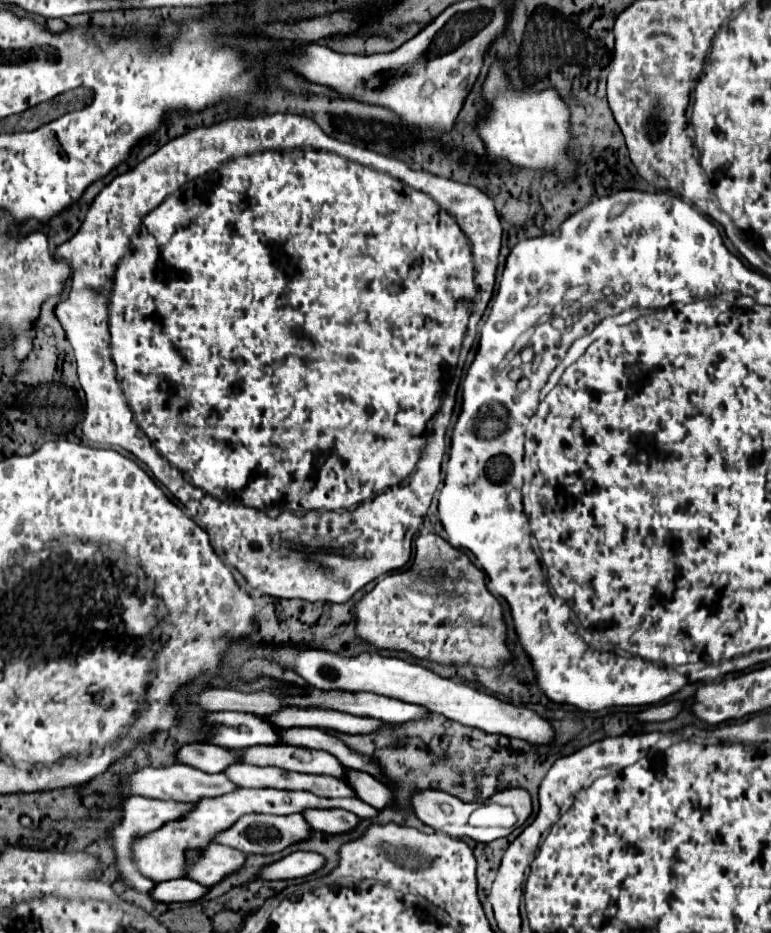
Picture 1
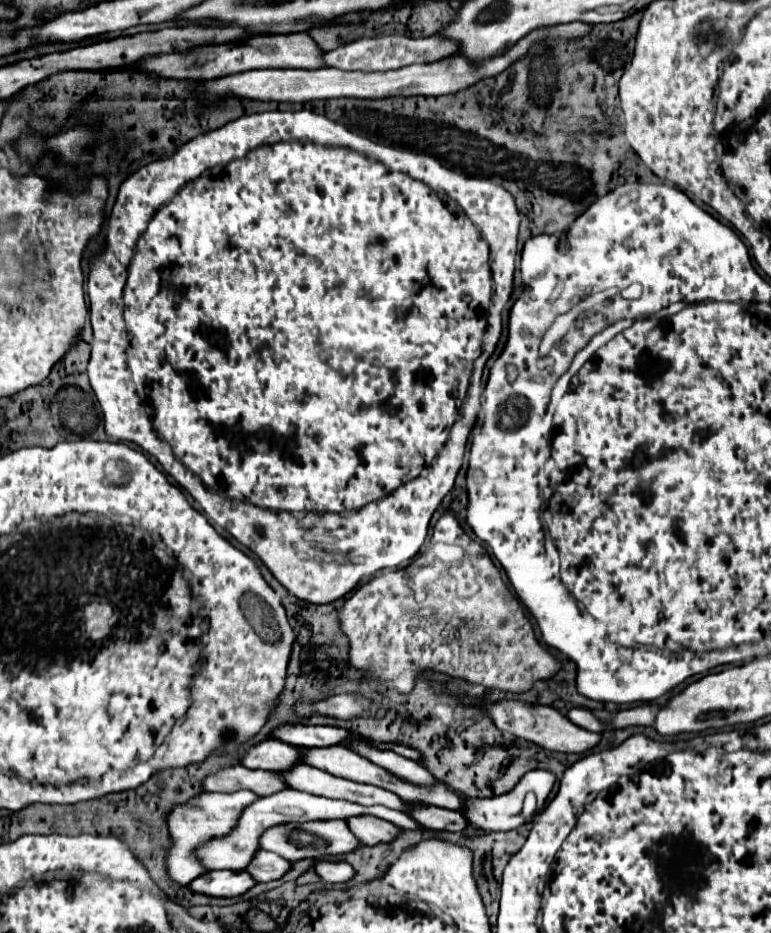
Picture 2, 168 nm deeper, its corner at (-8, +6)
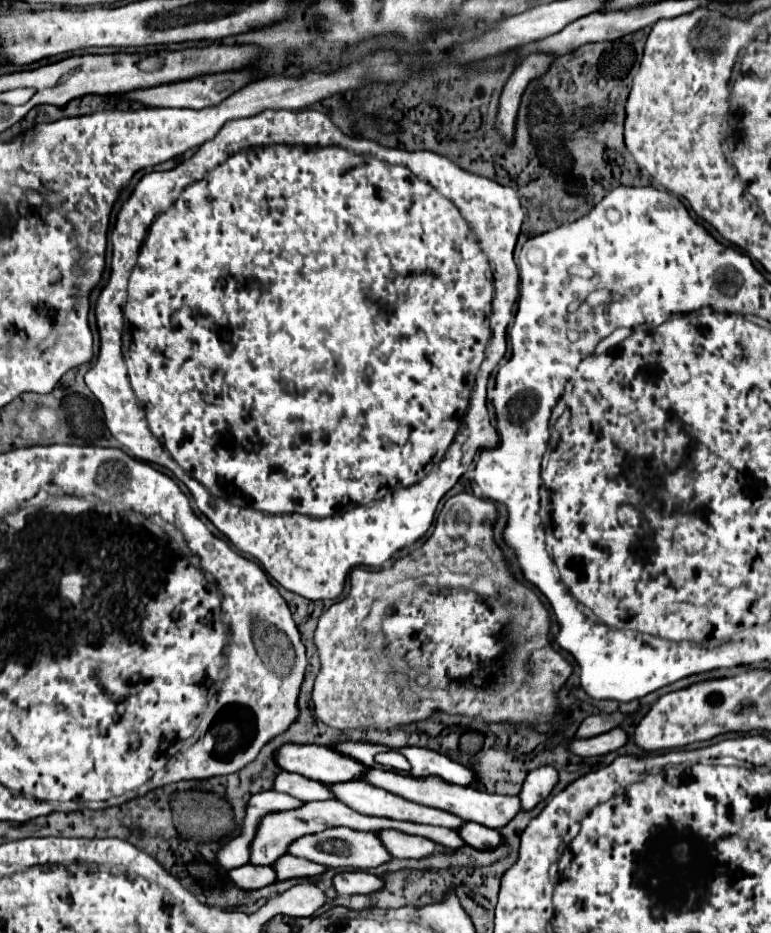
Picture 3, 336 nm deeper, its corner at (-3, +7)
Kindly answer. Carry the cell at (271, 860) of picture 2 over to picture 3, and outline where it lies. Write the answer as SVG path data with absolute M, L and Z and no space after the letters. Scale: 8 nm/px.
M294 855L280 857L270 867L276 871L276 881L284 881L284 879L292 879L292 877L316 877L326 871L324 865L312 863L308 859L294 857Z

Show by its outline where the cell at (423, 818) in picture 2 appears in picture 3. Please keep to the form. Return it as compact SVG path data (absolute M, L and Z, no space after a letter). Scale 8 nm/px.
M464 821L462 829L458 829L456 833L460 833L464 843L474 849L492 849L492 847L500 845L500 841L502 841L498 831L478 825L478 823L470 823L470 821Z

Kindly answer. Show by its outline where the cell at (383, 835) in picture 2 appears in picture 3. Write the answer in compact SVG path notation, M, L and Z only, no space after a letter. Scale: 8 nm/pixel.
M382 831L376 833L382 841L382 845L386 845L386 851L392 857L406 857L406 859L422 859L428 857L432 853L438 851L450 851L448 847L440 847L424 837L416 837L416 835L408 835L408 833L398 833L398 831Z

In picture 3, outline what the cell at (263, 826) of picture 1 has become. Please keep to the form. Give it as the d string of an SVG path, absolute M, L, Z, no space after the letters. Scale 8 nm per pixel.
M332 827L332 829L324 829L322 833L300 837L298 841L294 841L294 845L290 845L290 855L304 857L326 867L352 867L360 871L378 867L392 859L392 855L382 847L376 833L362 833L356 829L346 829L346 827Z

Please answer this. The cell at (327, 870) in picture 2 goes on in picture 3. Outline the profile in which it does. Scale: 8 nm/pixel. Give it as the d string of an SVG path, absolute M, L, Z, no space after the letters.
M344 871L334 875L332 885L340 895L354 895L354 893L378 891L382 889L384 881L368 871Z

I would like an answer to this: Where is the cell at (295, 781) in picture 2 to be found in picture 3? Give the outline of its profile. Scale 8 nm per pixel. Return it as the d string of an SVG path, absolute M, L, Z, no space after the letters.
M346 781L346 783L334 783L334 785L326 785L334 797L338 801L342 801L344 805L352 807L358 813L364 815L378 815L378 817L390 817L390 819L402 819L402 821L416 821L416 823L428 823L428 825L440 825L440 827L448 827L448 829L458 829L464 821L448 811L440 811L440 809L432 809L426 805L418 805L412 801L406 801L402 797L396 797L392 793L386 793L384 789L372 787L364 781Z

